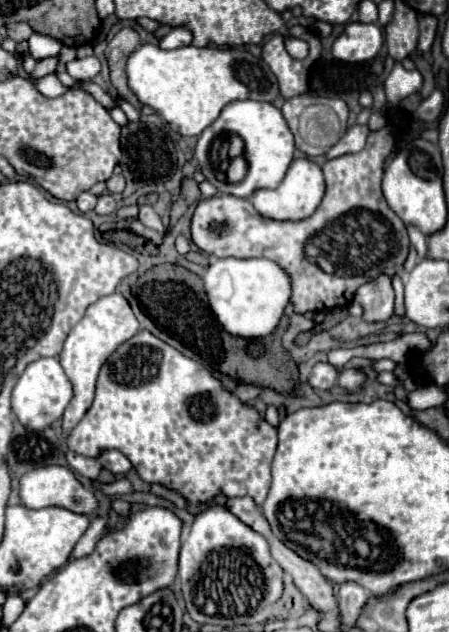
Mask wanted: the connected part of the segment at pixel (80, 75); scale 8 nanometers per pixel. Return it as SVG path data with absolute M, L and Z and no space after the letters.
M86 57L86 59L76 59L68 63L66 71L76 79L76 81L90 81L100 73L100 61L96 57Z

